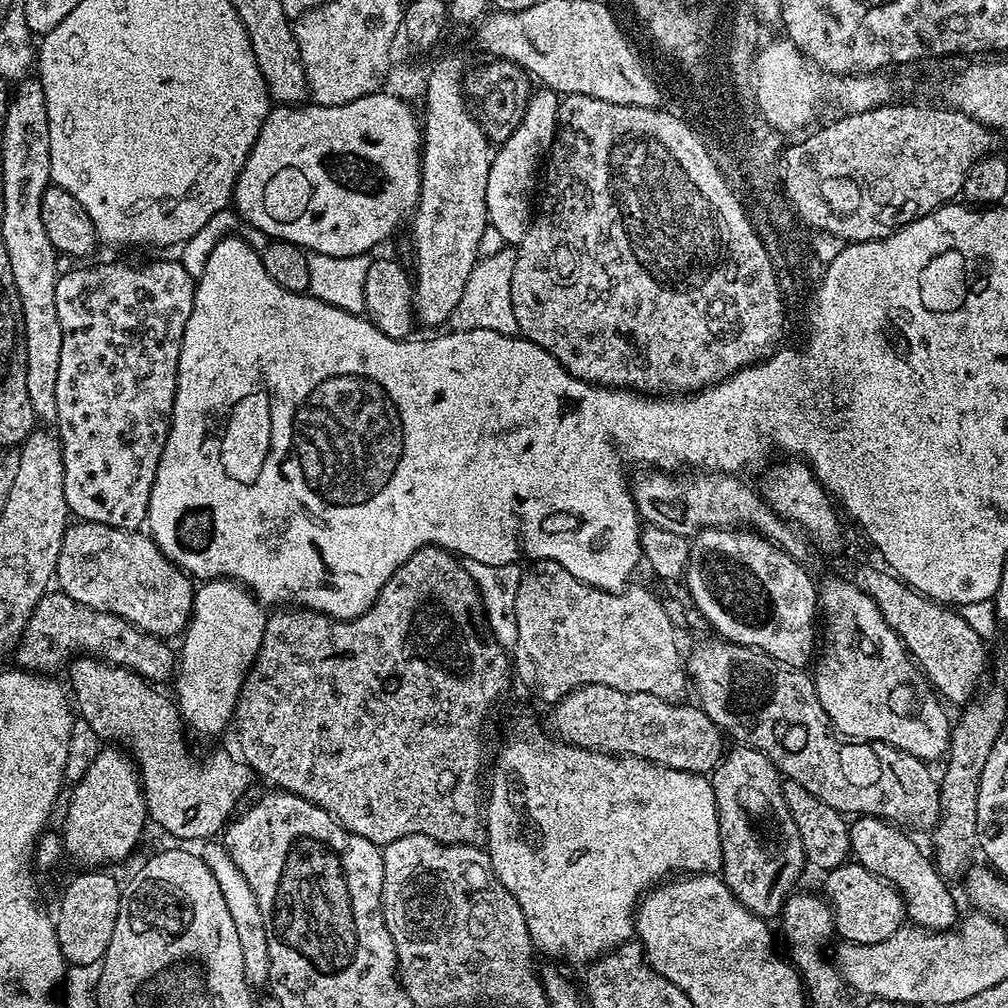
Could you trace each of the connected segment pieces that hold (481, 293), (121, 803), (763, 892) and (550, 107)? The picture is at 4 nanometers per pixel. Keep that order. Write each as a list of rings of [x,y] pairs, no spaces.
[[[505,246],[500,252],[481,256],[477,259],[474,270],[470,270],[470,278],[466,278],[466,288],[462,290],[462,298],[448,318],[447,327],[453,332],[466,330],[494,330],[498,334],[513,335],[516,332],[516,319],[512,313],[510,302],[510,278],[514,270],[516,253]]]
[[[106,746],[88,764],[84,777],[76,784],[72,797],[68,800],[68,809],[64,812],[64,828],[62,837],[64,851],[69,857],[81,860],[84,866],[104,866],[115,860],[124,860],[136,848],[140,835],[144,832],[144,822],[149,819],[147,800],[144,797],[143,786],[140,783],[140,773],[137,772],[136,761],[123,749],[116,746]]]
[[[736,746],[710,773],[714,802],[720,827],[722,842],[722,858],[720,868],[724,885],[756,916],[765,918],[779,917],[784,903],[797,887],[796,879],[800,871],[806,868],[802,838],[798,834],[798,826],[794,826],[794,818],[790,814],[790,806],[784,797],[784,785],[780,771],[758,750],[747,746]]]
[[[551,90],[533,91],[525,108],[521,124],[506,138],[503,144],[495,149],[490,166],[490,174],[486,178],[486,210],[490,228],[498,231],[504,239],[505,245],[519,246],[522,238],[526,238],[526,230],[532,222],[534,215],[534,192],[532,187],[537,187],[538,173],[545,163],[548,151],[556,140],[556,123],[558,122],[558,110],[561,97]]]

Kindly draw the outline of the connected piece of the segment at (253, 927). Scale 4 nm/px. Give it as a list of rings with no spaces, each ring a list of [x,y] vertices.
[[[209,838],[199,845],[198,854],[206,866],[210,866],[210,874],[218,882],[222,890],[222,898],[226,898],[226,907],[230,909],[230,918],[234,922],[234,930],[238,933],[238,942],[242,946],[242,962],[244,963],[244,973],[249,985],[253,989],[259,990],[260,987],[269,983],[270,974],[270,954],[268,953],[268,943],[266,942],[266,922],[262,918],[262,910],[256,901],[254,890],[250,882],[242,875],[242,870],[234,866],[234,860],[224,848],[219,839]]]

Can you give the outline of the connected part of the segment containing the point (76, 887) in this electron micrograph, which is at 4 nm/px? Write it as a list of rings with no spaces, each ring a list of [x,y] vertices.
[[[84,870],[81,876],[74,877],[60,896],[60,909],[54,912],[58,946],[69,965],[98,963],[110,946],[110,934],[114,934],[114,922],[118,922],[122,888],[104,871],[108,870]]]

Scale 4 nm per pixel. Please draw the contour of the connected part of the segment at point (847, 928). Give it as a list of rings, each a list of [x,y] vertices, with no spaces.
[[[845,862],[841,868],[831,869],[824,880],[823,895],[832,910],[835,935],[850,943],[882,942],[905,923],[904,899],[884,880],[879,880],[861,864]]]

